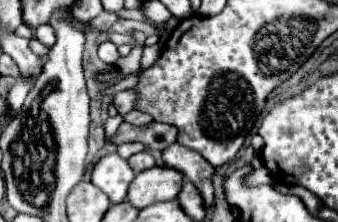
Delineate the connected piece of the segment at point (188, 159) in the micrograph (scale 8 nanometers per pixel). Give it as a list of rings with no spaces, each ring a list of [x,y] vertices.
[[[174,142],[170,144],[164,152],[162,152],[162,160],[166,166],[180,170],[190,182],[194,182],[194,186],[198,186],[206,206],[212,204],[214,198],[214,184],[212,184],[212,176],[214,176],[214,168],[210,166],[210,162],[206,162],[198,152]]]

